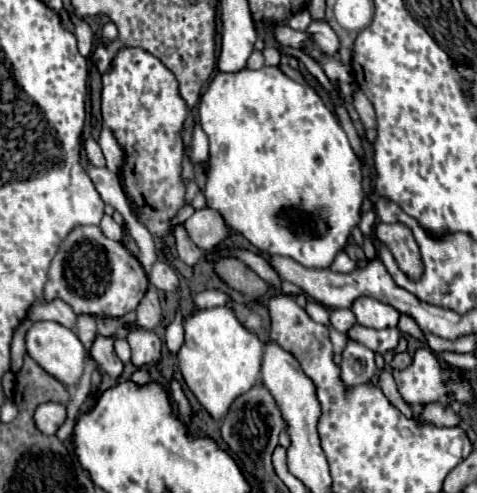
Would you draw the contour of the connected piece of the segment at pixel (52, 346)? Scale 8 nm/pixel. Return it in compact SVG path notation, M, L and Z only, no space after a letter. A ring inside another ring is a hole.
M35 322L27 330L27 352L29 356L55 380L65 384L69 390L75 390L79 384L79 378L85 370L85 348L77 334L57 322Z

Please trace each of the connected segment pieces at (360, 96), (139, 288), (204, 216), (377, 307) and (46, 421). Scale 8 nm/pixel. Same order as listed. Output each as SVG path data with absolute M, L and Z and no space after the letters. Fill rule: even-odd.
M359 88L353 90L353 108L357 110L357 114L359 114L365 130L375 128L375 110L373 110L371 102L367 100L367 96Z
M77 226L59 244L51 260L49 280L43 290L43 300L63 300L75 314L91 314L101 318L121 318L135 312L147 294L149 280L139 260L115 240L109 240L99 226Z
M211 208L197 210L183 226L191 242L201 250L213 250L229 234L225 220Z
M361 296L359 300L355 300L351 310L357 318L357 324L361 324L365 328L375 328L375 330L397 326L399 316L401 316L393 306L383 304L369 296Z
M49 402L49 404L41 404L35 410L35 424L43 434L55 434L65 422L65 418L67 418L67 410L63 404Z

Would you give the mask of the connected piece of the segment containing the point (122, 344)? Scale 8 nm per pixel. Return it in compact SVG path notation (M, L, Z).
M117 338L117 340L113 342L113 348L115 348L115 354L117 354L117 358L119 358L121 362L129 362L131 352L129 352L129 344L127 344L125 338Z

